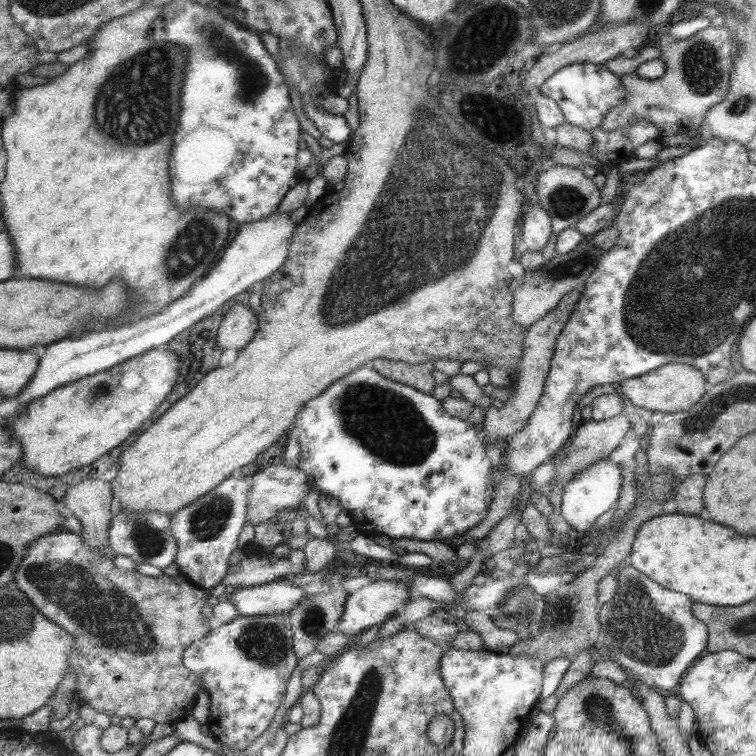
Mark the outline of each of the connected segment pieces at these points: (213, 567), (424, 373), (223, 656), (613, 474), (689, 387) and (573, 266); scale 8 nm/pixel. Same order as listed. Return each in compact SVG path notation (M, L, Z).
M235 470L235 474L219 482L214 489L187 502L182 509L169 515L169 533L175 537L177 545L173 562L177 564L179 574L185 575L203 591L209 592L220 583L227 572L227 560L237 548L237 534L241 532L247 516L247 497L251 489L252 473L253 470Z
M375 358L367 366L378 371L383 377L391 381L403 383L415 390L422 391L423 394L433 394L433 372L434 363L425 361L419 364L411 364L403 361L391 361L385 358Z
M282 613L236 617L225 625L215 624L206 637L187 646L182 655L186 670L198 675L210 698L209 720L203 729L223 747L242 751L271 724L273 712L283 700L287 680L295 668L292 640L283 636Z
M603 457L587 467L585 471L575 473L575 476L571 477L571 481L567 481L567 485L563 485L560 516L573 530L585 532L587 528L591 528L591 524L595 522L597 516L607 512L611 508L611 504L616 502L619 498L620 488L621 469L619 469L619 465L609 461L607 457Z
M683 363L661 365L641 377L630 378L616 385L628 407L639 407L650 412L673 413L687 411L705 392L705 378L694 366Z
M585 235L577 246L564 255L555 254L551 260L536 268L532 272L524 272L521 278L511 278L507 289L513 296L511 303L511 320L519 326L526 328L533 322L543 318L558 302L563 295L575 289L583 288L584 281L597 265L597 257L604 251L597 248L591 240L592 235Z

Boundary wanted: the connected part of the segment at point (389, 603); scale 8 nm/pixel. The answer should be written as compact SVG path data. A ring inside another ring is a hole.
M375 580L365 584L346 596L344 611L341 614L336 631L343 633L344 636L356 639L363 631L371 626L380 625L388 617L392 617L396 612L407 604L407 601L416 595L412 590L407 589L405 583L398 580Z

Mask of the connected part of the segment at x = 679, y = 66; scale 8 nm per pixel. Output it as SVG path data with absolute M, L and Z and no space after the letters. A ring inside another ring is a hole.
M725 25L719 27L705 27L697 31L693 37L671 38L667 33L659 37L660 54L657 58L665 65L664 73L657 79L644 79L635 74L635 71L620 76L621 83L626 87L627 97L624 98L623 105L615 106L607 112L603 120L603 130L625 130L629 122L635 122L638 118L649 120L660 127L657 142L662 147L691 146L693 139L698 137L699 126L703 123L708 109L714 104L719 104L727 94L729 88L729 68L733 68L733 56L737 54L735 50L735 37L731 30Z

